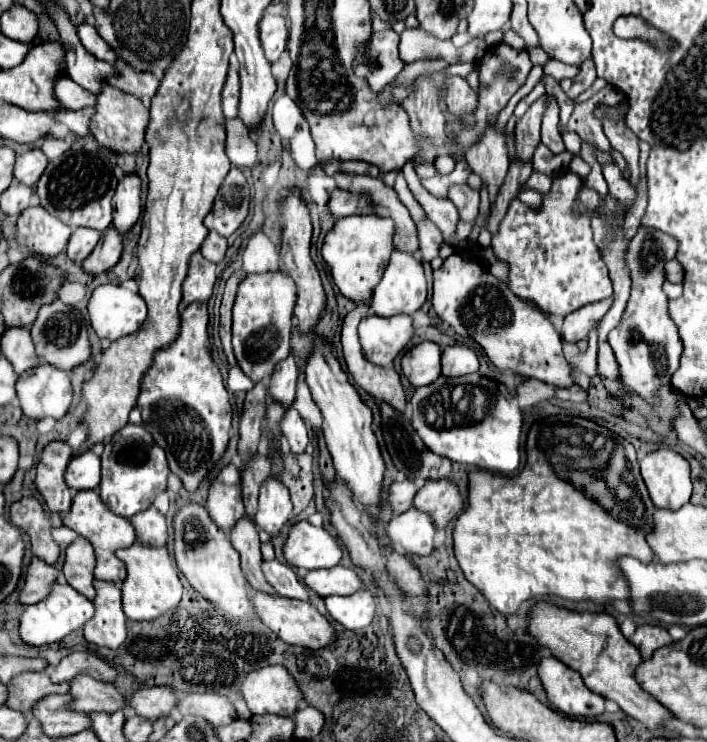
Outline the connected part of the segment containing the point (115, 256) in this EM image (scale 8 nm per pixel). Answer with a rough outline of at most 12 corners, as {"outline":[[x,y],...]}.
{"outline":[[102,233],[82,267],[88,273],[110,271],[122,255],[122,233]]}

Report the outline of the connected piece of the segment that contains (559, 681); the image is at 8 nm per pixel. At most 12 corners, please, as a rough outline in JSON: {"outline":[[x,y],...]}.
{"outline":[[554,655],[538,675],[556,711],[604,713],[604,697]]}

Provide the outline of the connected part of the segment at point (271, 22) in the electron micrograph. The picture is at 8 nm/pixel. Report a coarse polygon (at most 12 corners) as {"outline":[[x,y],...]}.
{"outline":[[264,13],[260,41],[274,63],[288,43],[288,21]]}

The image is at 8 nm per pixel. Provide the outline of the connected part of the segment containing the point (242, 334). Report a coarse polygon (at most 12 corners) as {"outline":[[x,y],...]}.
{"outline":[[246,275],[234,303],[232,345],[260,383],[290,353],[296,285]]}

